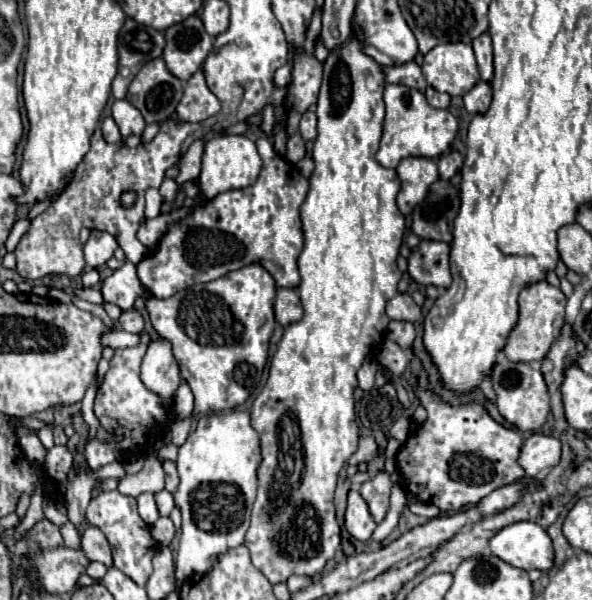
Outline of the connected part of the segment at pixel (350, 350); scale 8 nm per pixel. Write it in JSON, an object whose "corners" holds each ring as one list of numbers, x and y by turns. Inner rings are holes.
{"corners":[[350,38,344,46,336,48,334,52,328,54,328,60,324,64,324,80,322,80,322,88,320,88,320,94,318,94,318,110,316,110,316,116,318,116,318,136,314,140,314,150,312,150,312,158,314,158,314,172,310,176,310,190,308,190,308,196,300,208,300,216,302,216,302,230,304,230,304,250,302,254,298,256,298,268,300,268,300,286,298,286,298,296,302,300,302,306,304,306,304,316,298,324,290,324,284,328,284,334,282,334,282,340,278,342,278,350,276,354,272,356,272,362,270,362,270,376,268,376,268,382,266,386,262,388,262,392,256,396,254,404,252,404,252,426,254,430,260,434,260,444,262,444,262,464,258,468,258,494,256,494,256,502,254,502,254,508,252,508,252,524,246,532,246,542,244,546,248,546,250,550,250,556,252,556,252,564,262,570,262,574,272,582,272,584,278,584,278,582,286,582,288,576,292,574,298,574,298,576,314,576,318,572,322,572,324,564,328,560,334,558,334,554,340,548,341,544,341,527,336,522,336,514,334,507,334,488,336,488,336,480,338,480,338,472,340,468,348,462,348,458,356,452,356,446,358,446,358,438,360,438,360,430,358,430,358,424,356,424,356,412,354,412,354,398,352,398,352,392,354,388,358,386,356,382,356,372,360,370,360,366,364,364,364,360,378,352,380,344,382,344,382,338,386,334,386,326,390,322,390,318,386,316,384,312,384,306,386,302,396,294,396,286,398,286,398,280,402,278,398,266,396,266,396,256,398,256,398,246,402,244,402,236,404,236,404,228,406,228,406,222,404,222,404,216,400,214,398,206,396,206,396,194,400,190,400,180,398,180,398,174,396,170,390,170,390,168,384,168,378,164,376,160,376,152,378,152,378,144,380,144,380,134,382,134,382,122,384,122,384,102,382,102,382,90,384,90,384,74,380,72,380,66,368,58,364,52,362,52,362,44,360,40,356,38],[298,506,308,506,308,520,318,520,318,528,320,528,320,534,318,534,318,544,320,548,316,550,314,556,310,558,300,558,300,560,292,560,290,556,282,554,280,550,274,550,274,536,280,534,280,532,286,532,292,528,292,518,294,518,294,512,298,510]]}

